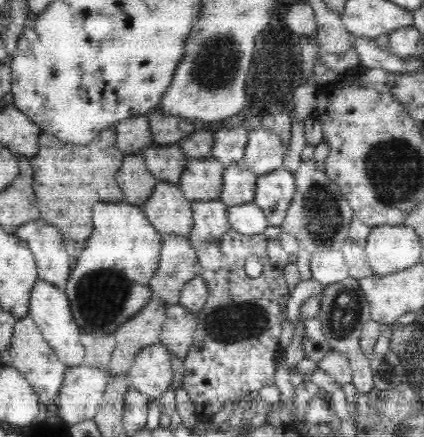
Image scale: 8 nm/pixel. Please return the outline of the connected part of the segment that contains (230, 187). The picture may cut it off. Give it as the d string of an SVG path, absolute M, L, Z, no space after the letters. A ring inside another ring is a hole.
M243 162L227 165L223 176L223 191L219 200L228 208L252 203L257 182L258 177Z

